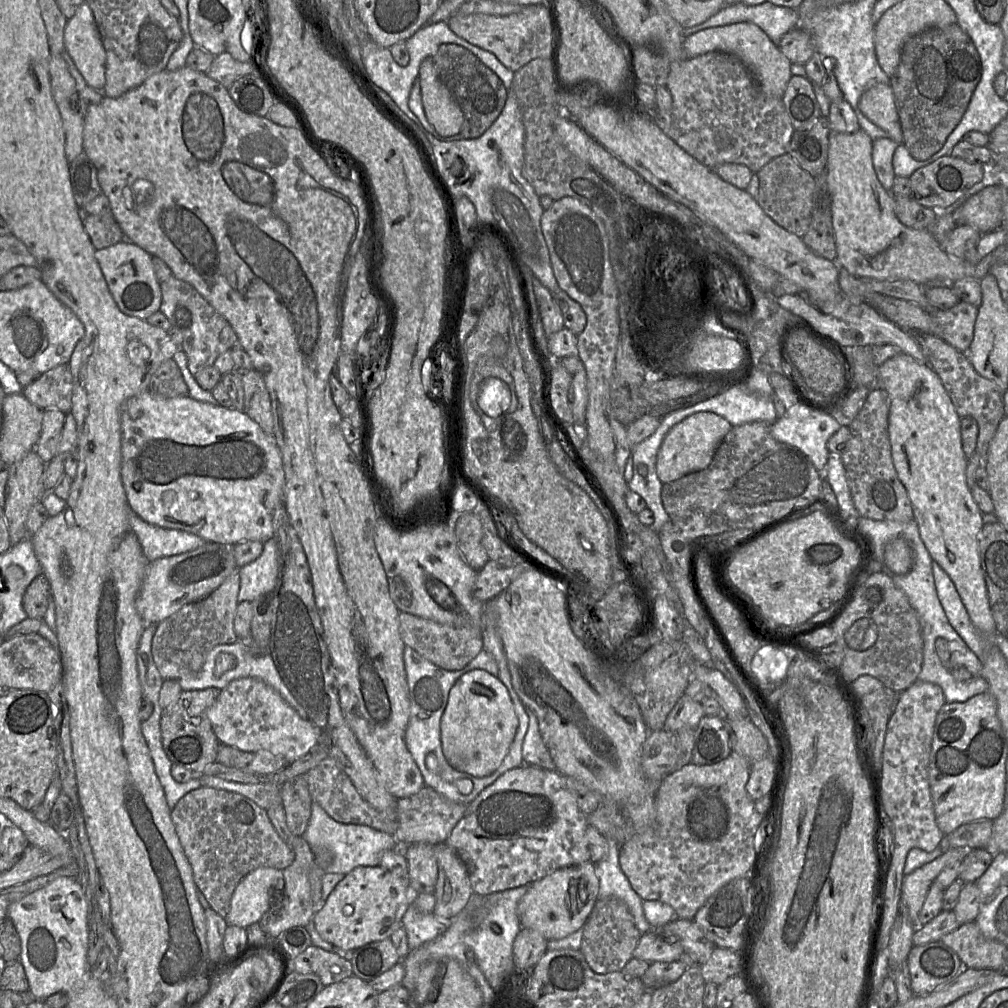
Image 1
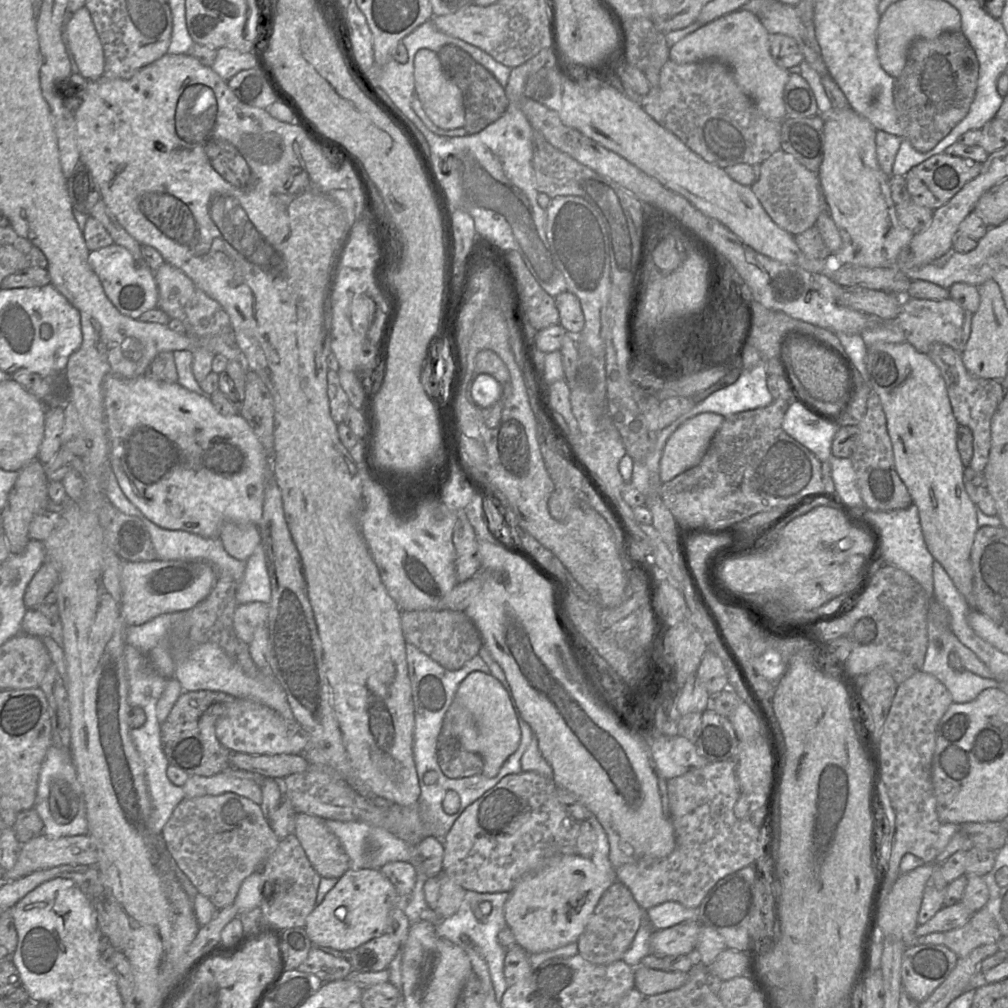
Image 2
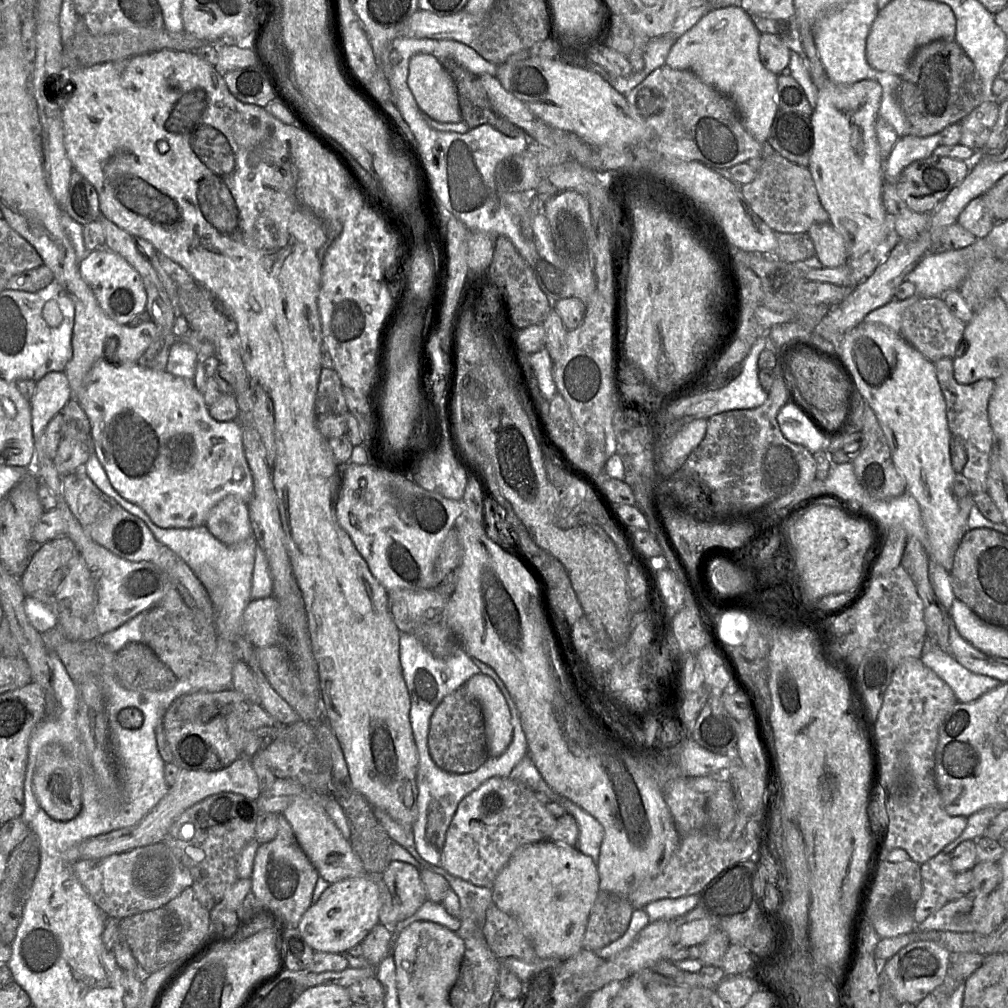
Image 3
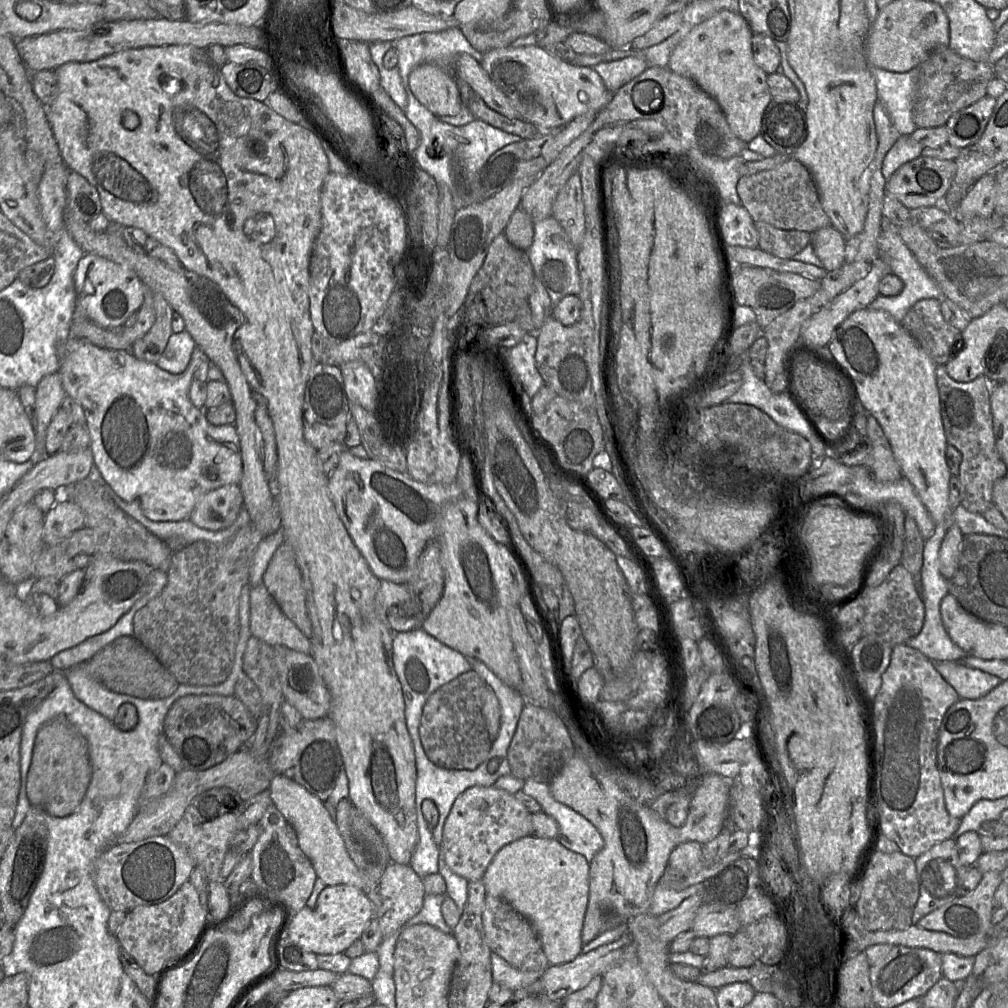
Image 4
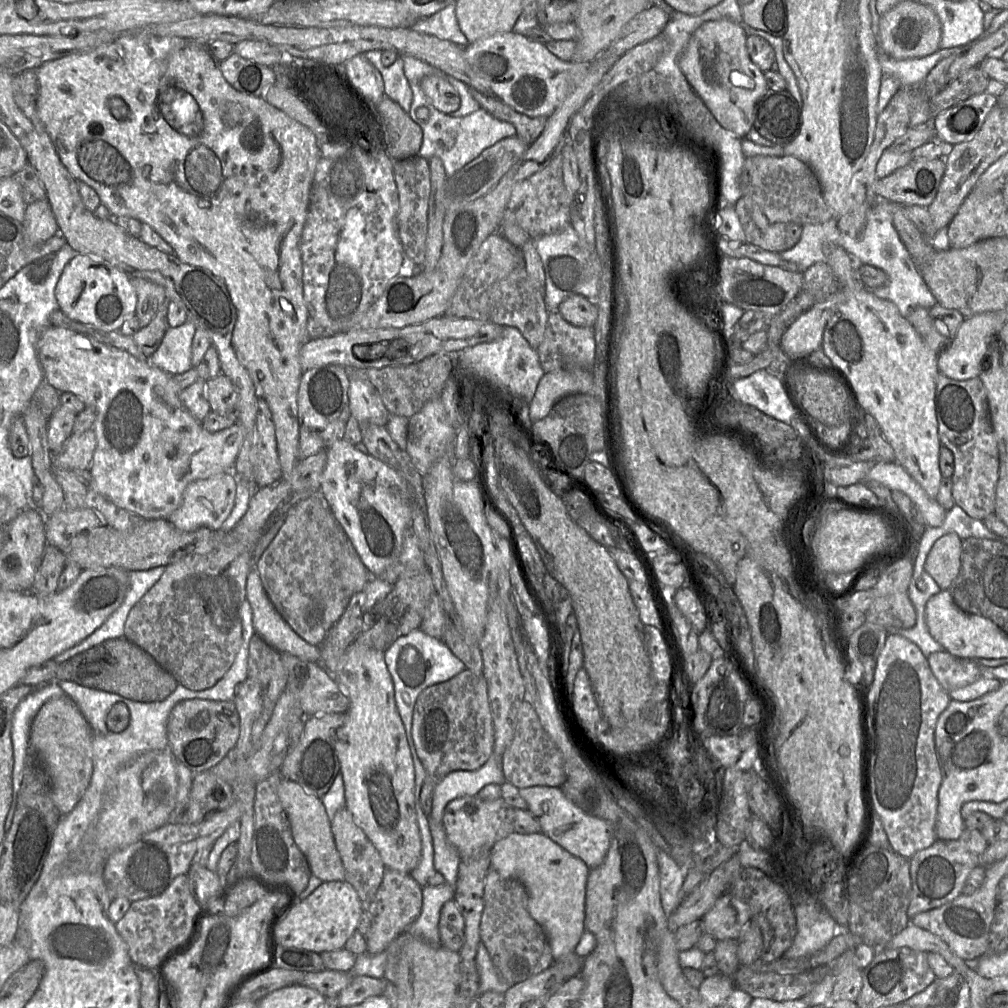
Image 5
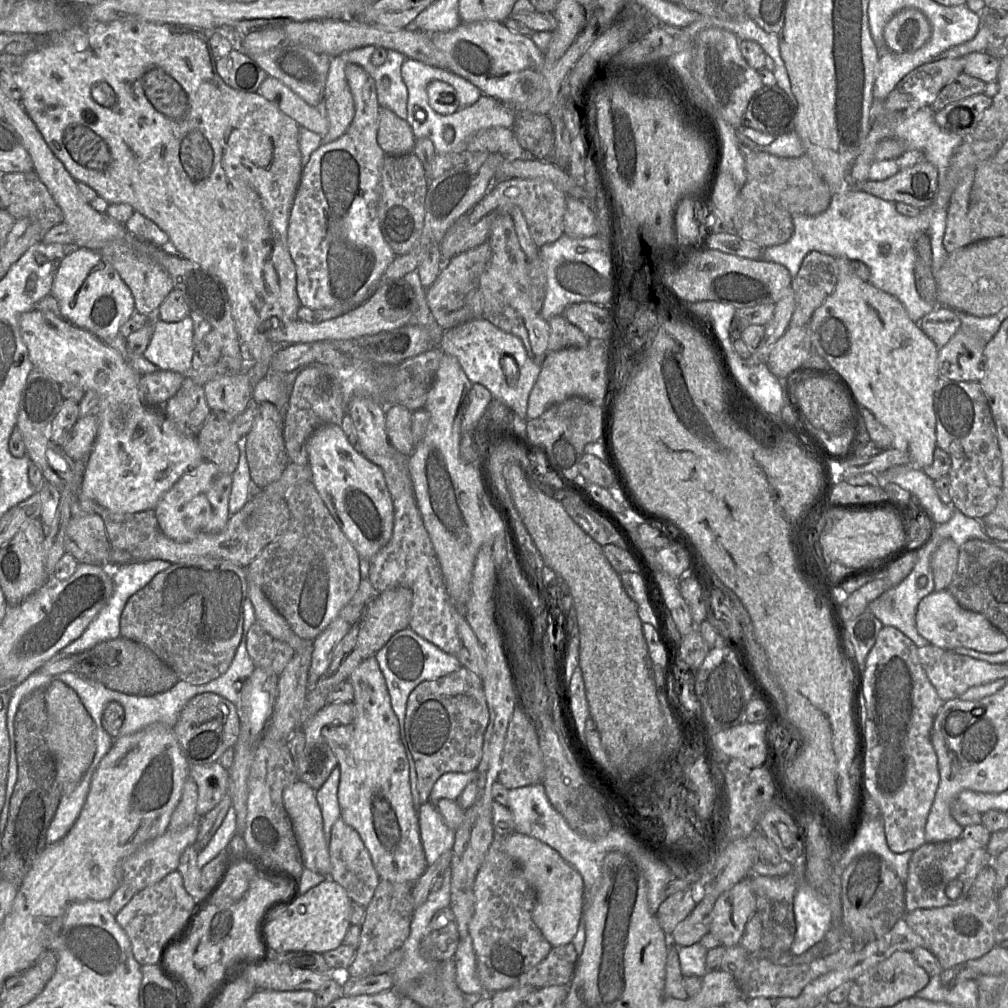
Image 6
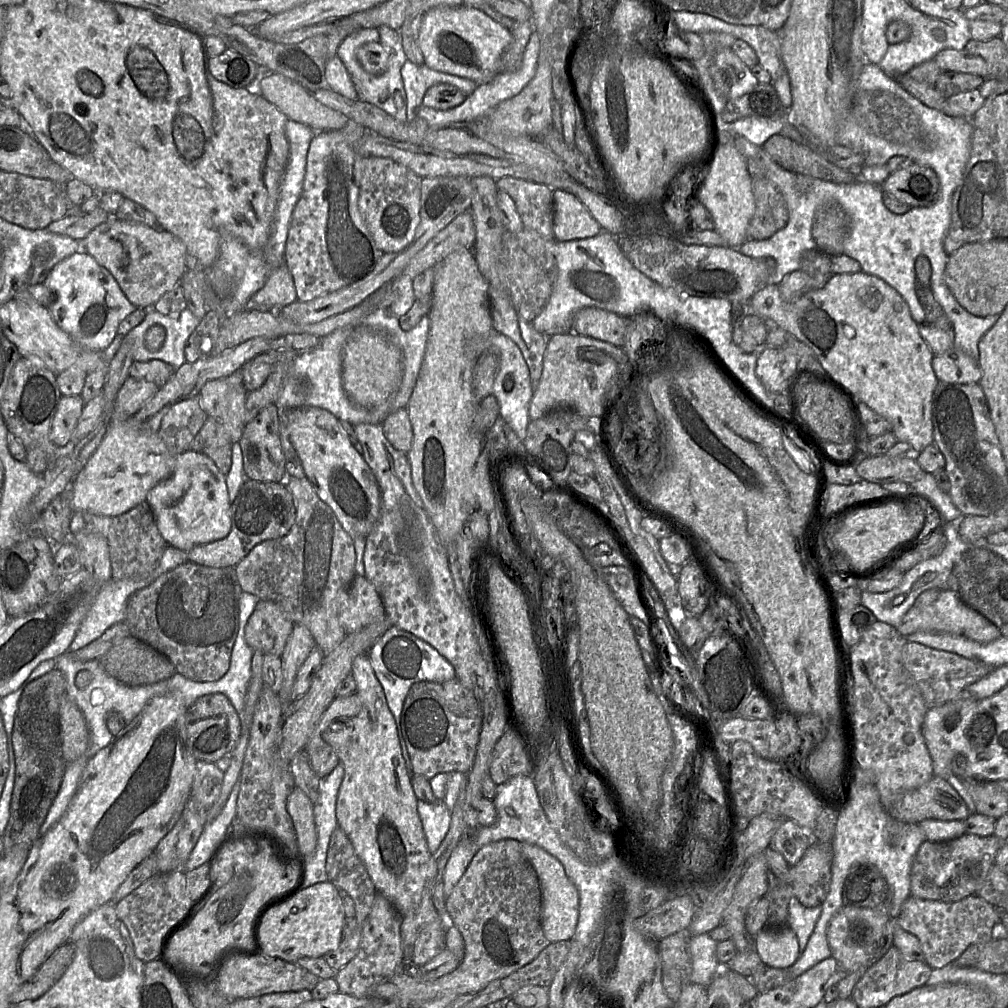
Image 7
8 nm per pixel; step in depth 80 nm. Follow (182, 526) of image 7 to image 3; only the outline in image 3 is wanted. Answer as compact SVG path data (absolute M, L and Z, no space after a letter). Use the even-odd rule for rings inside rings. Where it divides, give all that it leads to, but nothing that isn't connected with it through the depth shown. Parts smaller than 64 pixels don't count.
M236 495L218 502L209 511L204 526L227 545L243 542L253 535L247 502Z

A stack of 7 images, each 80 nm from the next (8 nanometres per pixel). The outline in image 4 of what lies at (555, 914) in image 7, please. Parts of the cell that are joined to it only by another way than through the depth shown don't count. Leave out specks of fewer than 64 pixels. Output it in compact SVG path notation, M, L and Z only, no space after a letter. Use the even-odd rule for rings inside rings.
M529 835L502 847L487 867L482 881L486 888L487 894L501 898L508 902L532 925L539 937L544 954L548 958L550 965L557 965L570 962L582 953L582 929L589 899L589 869L590 862L588 862L584 856L567 849L556 838L543 838Z

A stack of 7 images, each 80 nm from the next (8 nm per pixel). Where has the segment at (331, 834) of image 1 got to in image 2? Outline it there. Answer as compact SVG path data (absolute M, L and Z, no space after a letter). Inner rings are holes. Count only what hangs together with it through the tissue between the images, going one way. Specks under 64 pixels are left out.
M325 819L327 827L338 837L350 859L351 869L381 869L392 861L410 861L412 847L388 830L363 821Z

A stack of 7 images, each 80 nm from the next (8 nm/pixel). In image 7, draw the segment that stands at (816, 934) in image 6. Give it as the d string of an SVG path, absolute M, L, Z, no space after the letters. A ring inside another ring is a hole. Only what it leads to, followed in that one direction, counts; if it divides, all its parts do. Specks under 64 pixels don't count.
M793 897L789 901L788 911L788 926L797 936L801 954L805 950L816 922L821 915L822 906L807 908L796 897Z

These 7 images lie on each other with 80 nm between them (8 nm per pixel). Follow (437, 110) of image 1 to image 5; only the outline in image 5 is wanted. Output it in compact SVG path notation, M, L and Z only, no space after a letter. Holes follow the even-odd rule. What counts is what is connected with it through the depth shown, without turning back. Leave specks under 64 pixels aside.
M436 75L425 76L420 85L430 103L438 111L450 114L458 110L459 94L456 88L444 78Z

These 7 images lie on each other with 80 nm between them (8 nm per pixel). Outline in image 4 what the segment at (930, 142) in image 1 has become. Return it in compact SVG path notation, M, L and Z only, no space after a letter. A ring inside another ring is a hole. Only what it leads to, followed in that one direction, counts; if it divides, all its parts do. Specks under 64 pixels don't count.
M948 46L935 50L920 64L920 78L912 106L916 126L945 126L955 112L972 105L987 94L988 83L993 77L994 69L988 62L966 59Z

